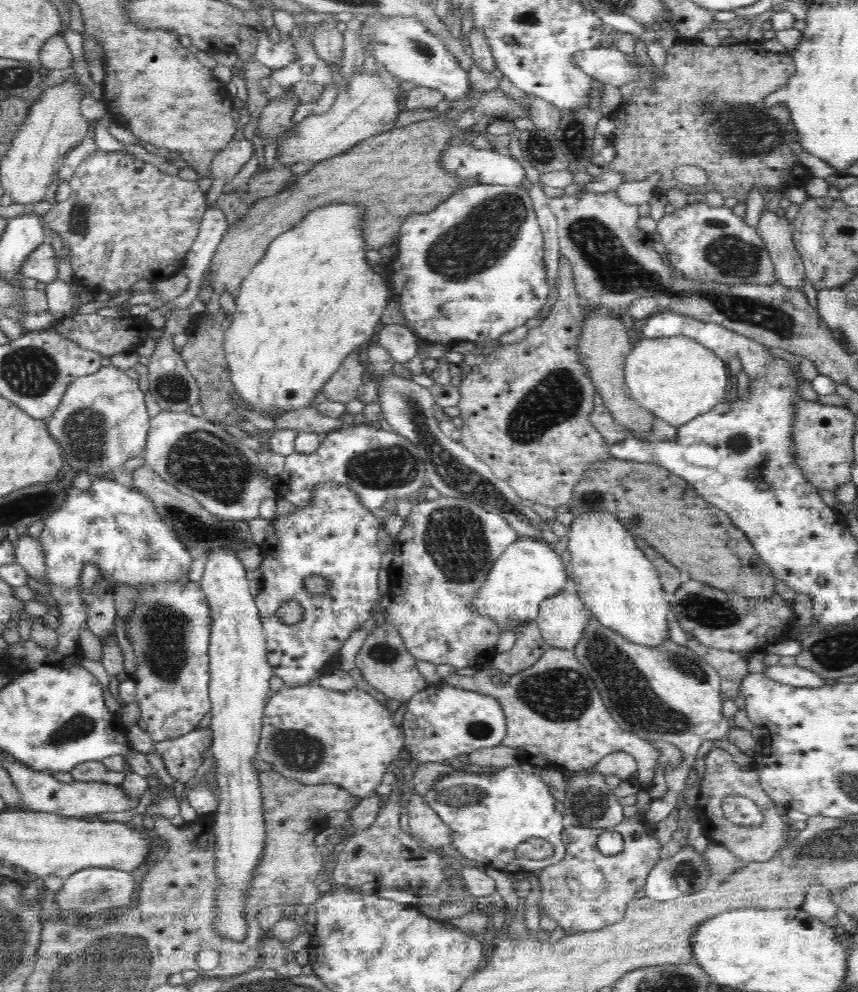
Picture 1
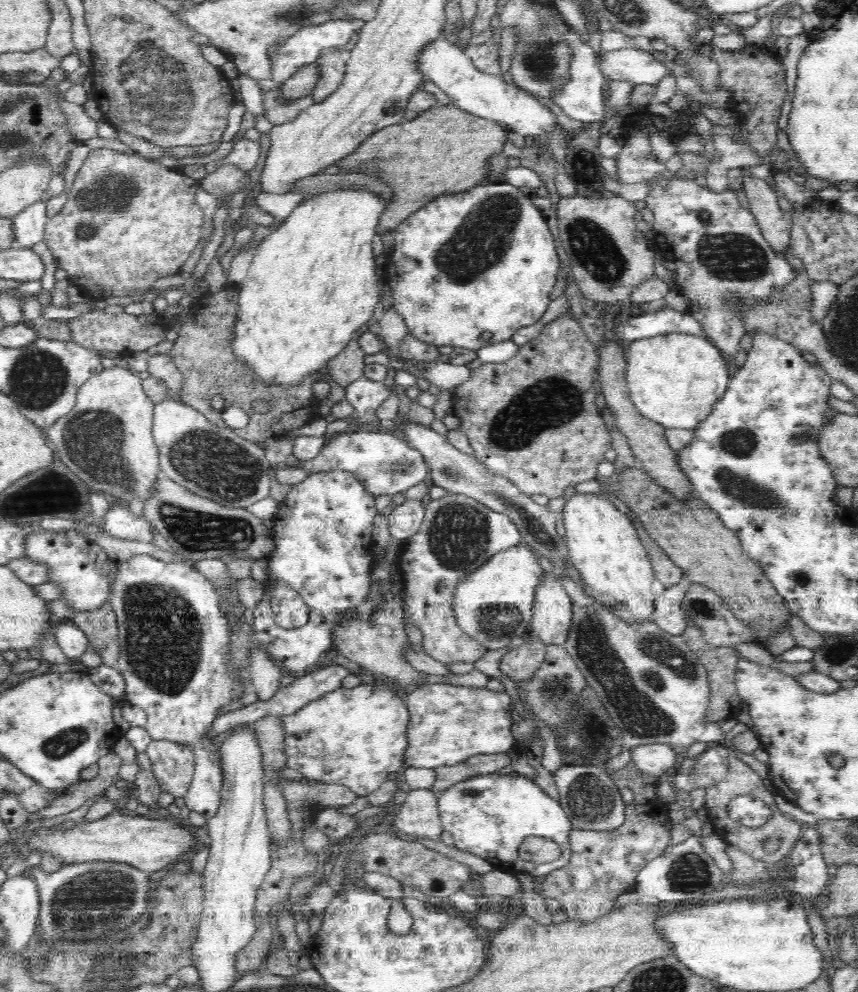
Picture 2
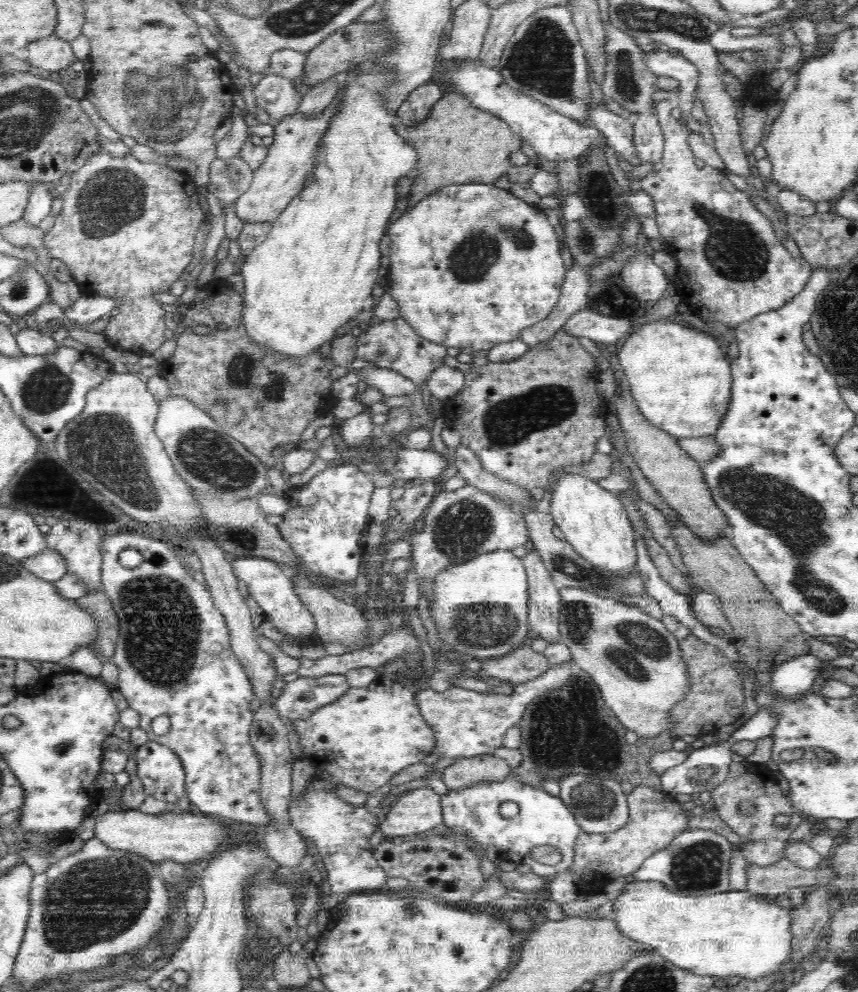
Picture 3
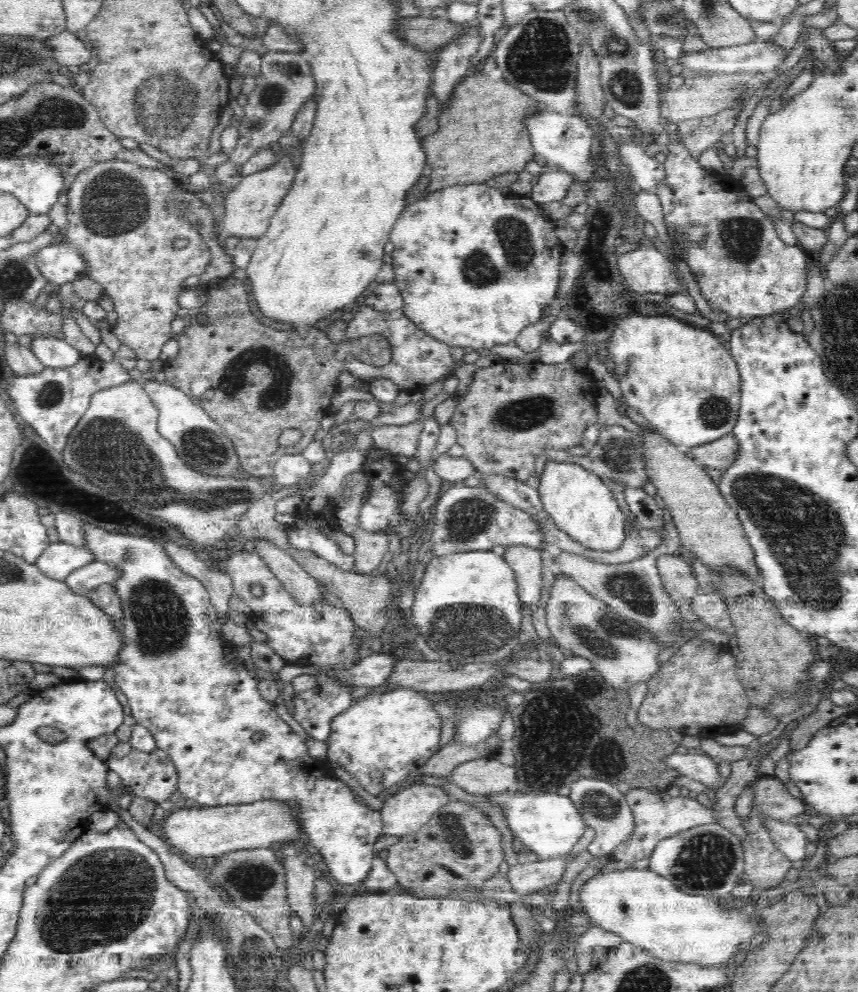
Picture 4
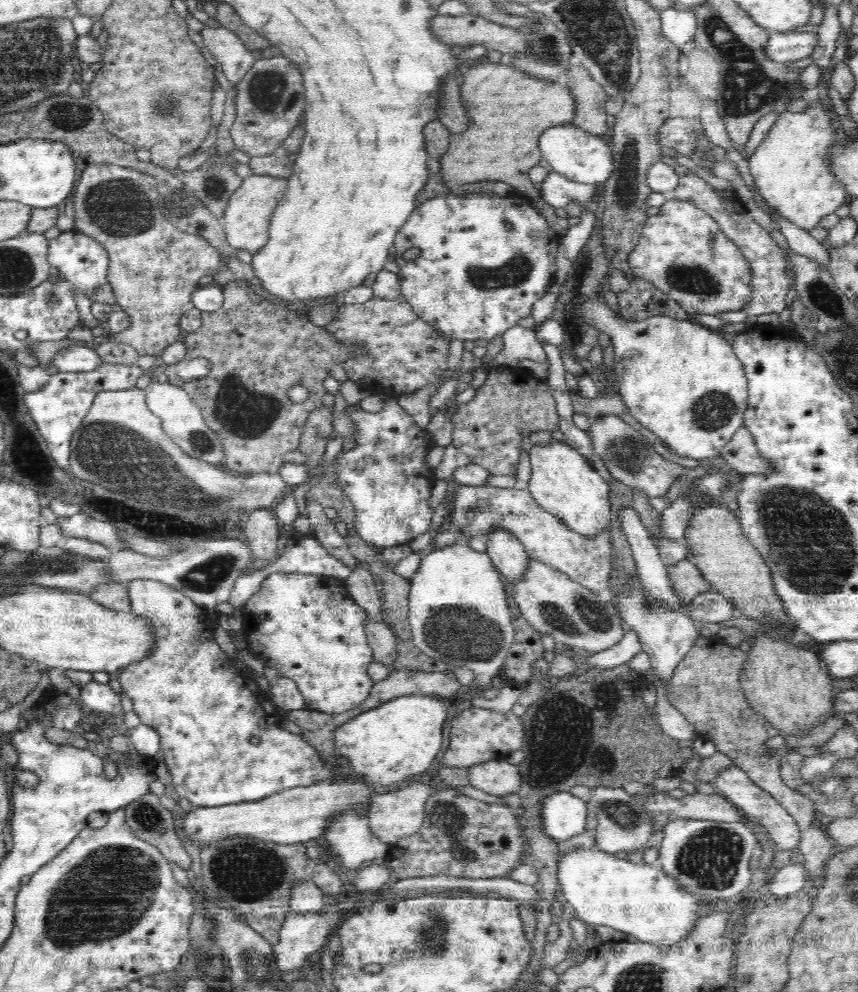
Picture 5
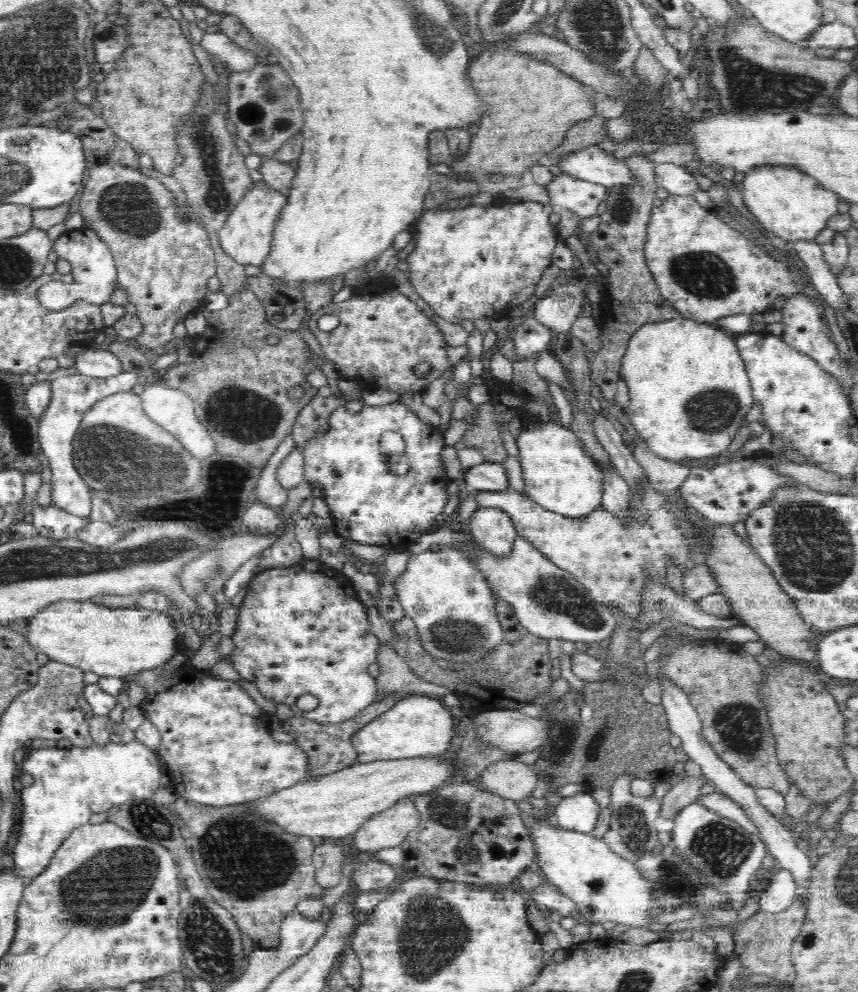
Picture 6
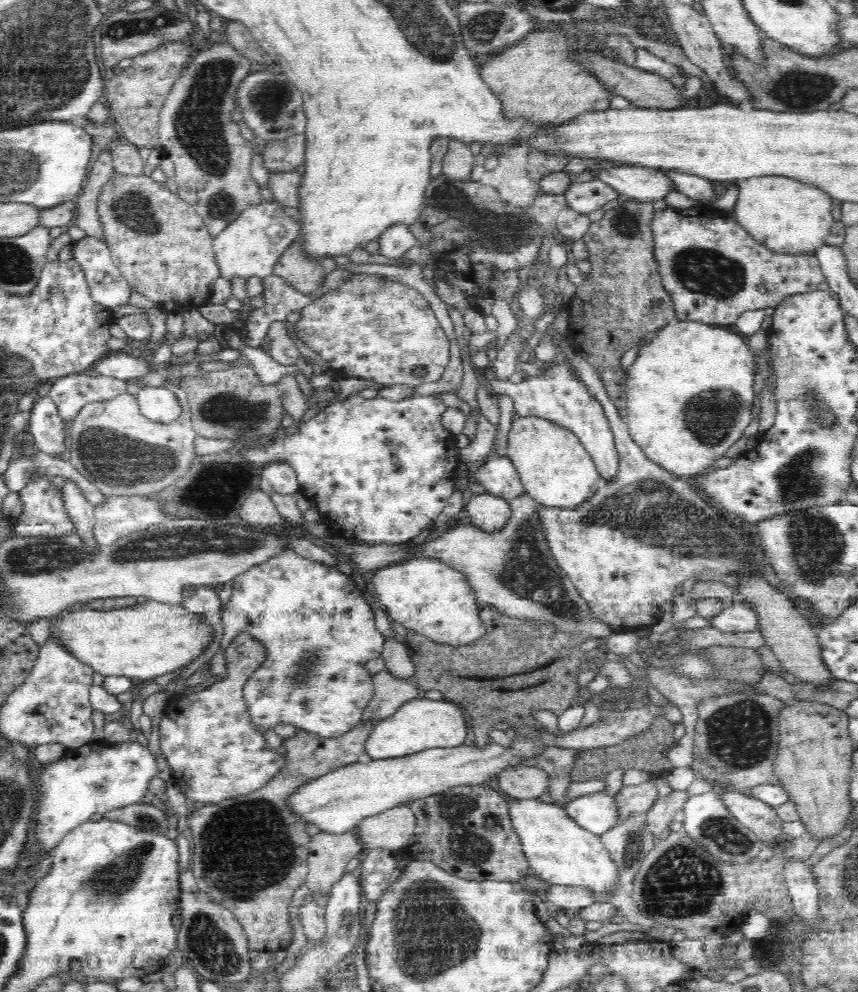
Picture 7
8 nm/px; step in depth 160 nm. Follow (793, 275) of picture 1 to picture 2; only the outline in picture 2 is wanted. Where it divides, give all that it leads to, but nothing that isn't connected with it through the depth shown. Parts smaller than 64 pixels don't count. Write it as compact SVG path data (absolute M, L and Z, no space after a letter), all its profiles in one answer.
M740 166L743 180L743 191L747 196L748 209L755 215L756 224L760 227L766 242L776 253L785 255L790 244L793 211L780 209L779 197L776 195L771 180L750 177L745 171L748 166Z

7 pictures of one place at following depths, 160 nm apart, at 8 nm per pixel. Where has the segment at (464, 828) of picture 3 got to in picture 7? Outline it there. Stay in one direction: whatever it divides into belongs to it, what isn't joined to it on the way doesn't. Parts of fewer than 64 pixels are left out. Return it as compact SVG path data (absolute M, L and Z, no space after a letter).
M604 791L572 799L564 809L576 824L597 835L619 823L614 797L606 795Z

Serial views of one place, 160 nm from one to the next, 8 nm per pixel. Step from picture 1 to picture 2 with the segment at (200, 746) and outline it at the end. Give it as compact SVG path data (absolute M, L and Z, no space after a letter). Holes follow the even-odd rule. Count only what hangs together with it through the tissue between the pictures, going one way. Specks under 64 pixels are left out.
M335 663L331 667L322 667L316 671L297 675L296 680L291 682L291 684L278 689L277 693L270 700L256 701L244 708L236 709L235 711L230 711L216 717L215 722L212 722L212 730L208 730L209 738L213 739L215 736L242 724L252 724L258 720L262 720L264 716L284 716L294 714L307 702L316 700L316 698L320 698L321 696L328 694L328 692L340 688L342 680L349 674L349 671L344 666ZM166 739L153 740L145 750L152 761L152 773L162 792L183 797L189 789L196 766L196 751L192 745Z

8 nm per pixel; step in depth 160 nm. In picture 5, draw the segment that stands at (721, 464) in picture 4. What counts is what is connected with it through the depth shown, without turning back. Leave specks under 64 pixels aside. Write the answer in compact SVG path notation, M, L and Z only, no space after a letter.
M742 426L724 446L720 452L717 462L727 467L728 470L738 471L746 474L770 474L774 472L772 462L762 458L752 438L752 433Z

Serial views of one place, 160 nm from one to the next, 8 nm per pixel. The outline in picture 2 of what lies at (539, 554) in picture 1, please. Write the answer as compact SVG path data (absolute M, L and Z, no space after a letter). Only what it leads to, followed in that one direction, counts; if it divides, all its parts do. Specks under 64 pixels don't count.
M526 544L493 554L488 562L468 574L456 588L452 609L460 630L488 650L506 648L512 638L526 636L531 632L536 588L544 572L537 554Z

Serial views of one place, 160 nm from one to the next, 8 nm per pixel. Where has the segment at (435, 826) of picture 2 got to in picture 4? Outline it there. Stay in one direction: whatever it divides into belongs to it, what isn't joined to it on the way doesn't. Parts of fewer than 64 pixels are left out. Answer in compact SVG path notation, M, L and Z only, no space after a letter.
M412 781L386 800L379 810L383 834L403 837L415 833L448 802L450 798L440 786Z

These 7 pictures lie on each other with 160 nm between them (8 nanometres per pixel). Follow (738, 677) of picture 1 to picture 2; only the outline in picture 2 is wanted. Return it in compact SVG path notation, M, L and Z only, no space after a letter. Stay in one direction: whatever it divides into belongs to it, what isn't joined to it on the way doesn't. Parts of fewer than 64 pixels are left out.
M689 625L681 634L692 652L696 653L696 657L706 667L708 671L708 685L710 685L710 698L708 698L708 708L706 710L706 719L712 722L719 720L736 718L740 711L740 703L743 701L739 697L736 685L735 674L738 664L739 653L732 647L717 647L708 644L704 635L699 628Z

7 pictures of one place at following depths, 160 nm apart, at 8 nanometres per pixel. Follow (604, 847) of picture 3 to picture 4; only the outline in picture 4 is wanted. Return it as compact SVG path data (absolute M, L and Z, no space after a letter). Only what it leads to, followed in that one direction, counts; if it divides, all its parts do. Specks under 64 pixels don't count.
M631 788L625 799L633 812L635 825L629 837L614 848L609 857L614 860L624 860L624 862L638 862L649 858L654 847L664 838L670 838L675 833L691 829L693 826L716 822L716 816L710 806L698 803L696 799L687 797L672 797L666 792L652 793L645 788Z

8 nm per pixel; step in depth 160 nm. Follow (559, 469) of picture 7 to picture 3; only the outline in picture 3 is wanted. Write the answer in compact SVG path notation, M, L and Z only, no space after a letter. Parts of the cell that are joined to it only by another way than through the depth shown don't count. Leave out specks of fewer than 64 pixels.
M564 473L558 475L556 481L551 496L551 514L565 539L590 564L607 570L618 578L628 578L630 572L637 570L638 555L628 512L618 495L580 475Z

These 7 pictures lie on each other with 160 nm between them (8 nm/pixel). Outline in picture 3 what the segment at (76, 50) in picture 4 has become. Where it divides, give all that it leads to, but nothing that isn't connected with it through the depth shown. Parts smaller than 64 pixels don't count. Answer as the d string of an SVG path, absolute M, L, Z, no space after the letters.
M55 35L32 42L27 50L27 61L32 68L47 70L54 76L62 68L70 68L77 61L70 42L64 41Z

